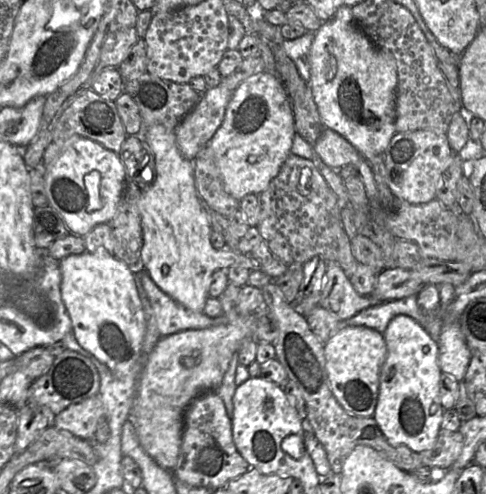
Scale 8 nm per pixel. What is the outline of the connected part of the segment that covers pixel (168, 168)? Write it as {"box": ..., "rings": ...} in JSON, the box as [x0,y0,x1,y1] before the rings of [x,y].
{"box":[130,119,261,312],"rings":[[[141,119],[141,128],[137,135],[130,135],[130,136],[137,136],[141,141],[144,141],[152,150],[155,160],[155,170],[156,170],[156,177],[152,185],[150,185],[148,188],[143,189],[141,193],[141,197],[139,200],[139,211],[140,211],[140,218],[141,218],[141,226],[142,226],[142,232],[143,232],[143,248],[142,248],[142,259],[144,261],[145,265],[145,271],[147,272],[151,279],[154,281],[154,283],[167,295],[169,295],[172,299],[186,307],[187,309],[190,309],[195,312],[203,312],[205,302],[208,298],[208,290],[210,287],[210,281],[212,274],[216,270],[225,270],[228,269],[230,266],[242,266],[247,268],[248,270],[261,270],[261,266],[258,265],[258,263],[252,258],[251,255],[245,255],[241,253],[240,251],[233,251],[231,248],[229,248],[225,242],[225,247],[221,250],[216,250],[210,241],[210,233],[211,233],[211,227],[209,223],[209,218],[206,211],[206,206],[201,200],[201,198],[198,195],[195,179],[194,179],[194,163],[193,161],[190,161],[182,156],[180,153],[174,131],[168,130],[162,125],[152,125],[147,128],[145,132],[145,127],[142,124]]]}

